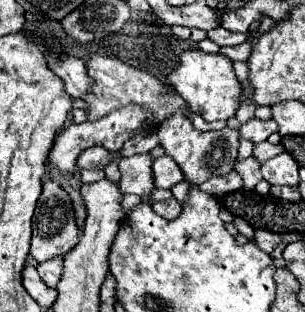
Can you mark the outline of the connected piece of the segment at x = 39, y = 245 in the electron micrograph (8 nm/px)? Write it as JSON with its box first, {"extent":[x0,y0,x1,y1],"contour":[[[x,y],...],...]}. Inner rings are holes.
{"extent":[31,180,79,262],"contour":[[[43,180],[43,192],[37,202],[37,210],[33,216],[33,240],[31,240],[31,256],[37,262],[51,260],[55,256],[65,256],[75,244],[79,242],[79,230],[75,224],[75,212],[69,194],[53,182]],[[61,204],[63,204],[63,218],[61,218]]]}

